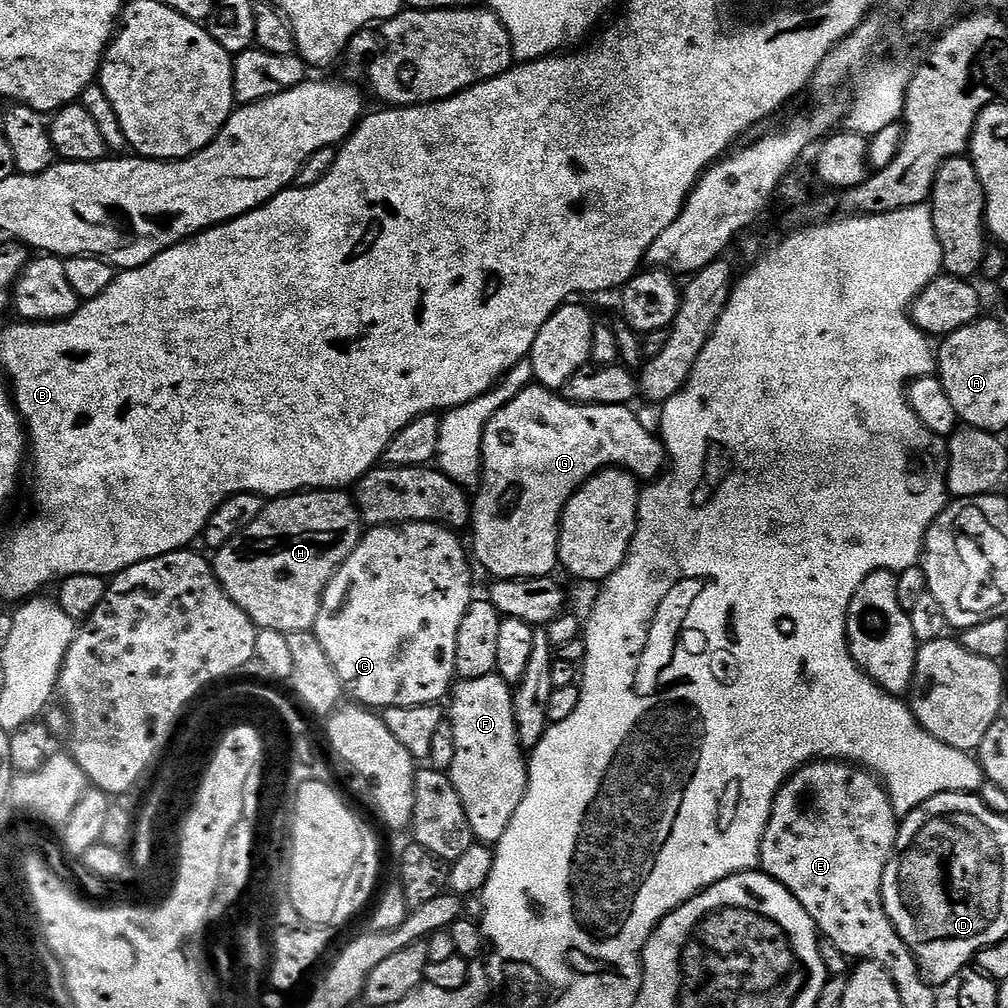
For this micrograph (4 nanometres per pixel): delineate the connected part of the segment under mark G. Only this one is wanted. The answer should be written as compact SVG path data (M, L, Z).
M529 386L490 418L482 442L484 472L472 500L470 548L492 578L532 580L535 576L552 576L557 571L563 510L573 494L597 472L619 466L641 481L652 482L665 471L666 453L659 435L648 432L632 410L628 406L571 404L553 389Z

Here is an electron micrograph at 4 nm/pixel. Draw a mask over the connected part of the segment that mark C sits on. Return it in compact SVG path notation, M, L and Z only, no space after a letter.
M414 522L408 524L385 524L382 528L369 527L363 533L356 549L342 562L340 569L330 578L326 590L322 594L322 602L316 619L315 634L318 642L322 642L322 650L326 650L326 658L330 658L330 666L338 670L338 678L342 682L345 693L353 696L357 705L369 710L383 710L394 706L422 706L423 704L440 704L449 695L456 674L456 643L458 642L458 626L462 626L462 614L470 606L474 598L472 592L472 568L468 565L470 552L459 540L457 533L451 528L443 528L441 524L430 522Z

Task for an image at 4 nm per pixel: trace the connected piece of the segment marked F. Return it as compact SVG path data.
M493 674L477 680L460 680L450 696L450 719L454 730L454 762L450 775L458 790L458 798L462 798L462 806L466 810L473 837L479 843L489 846L495 846L502 834L506 834L510 818L514 818L514 814L520 811L522 798L528 794L528 760L525 749L520 747L520 739L516 733L512 709L513 695L513 689L502 677Z

